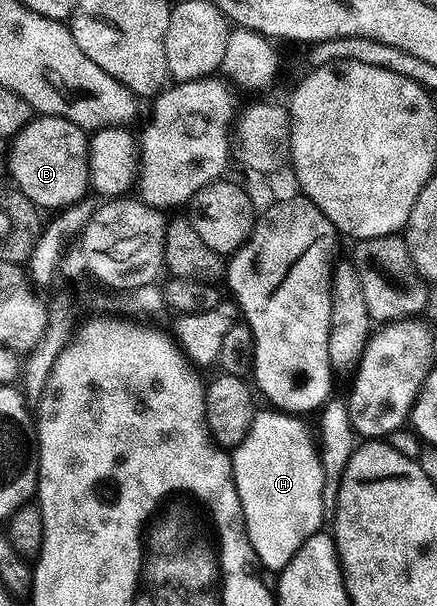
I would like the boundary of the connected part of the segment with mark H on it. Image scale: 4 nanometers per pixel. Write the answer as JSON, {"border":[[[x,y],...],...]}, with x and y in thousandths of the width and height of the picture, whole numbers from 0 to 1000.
{"border":[[[625,672],[606,673],[584,680],[568,718],[531,743],[526,762],[584,921],[602,941],[641,942],[664,927],[668,916],[686,909],[691,898],[739,871],[735,838],[744,784],[735,771],[730,736],[716,719],[709,723],[709,708],[691,696],[698,693],[668,682],[638,680]]]}

